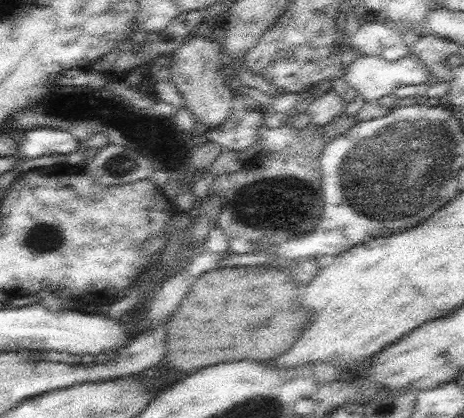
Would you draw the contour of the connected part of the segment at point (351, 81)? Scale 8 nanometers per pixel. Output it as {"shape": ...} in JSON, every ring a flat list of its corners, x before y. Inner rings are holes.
{"shape":[[410,48,400,60,387,61,381,56,364,56,356,59,345,69,343,76,350,86,351,95,362,95,366,102,380,102,384,97,394,94,401,86,412,86,432,81,431,70,413,53]]}

